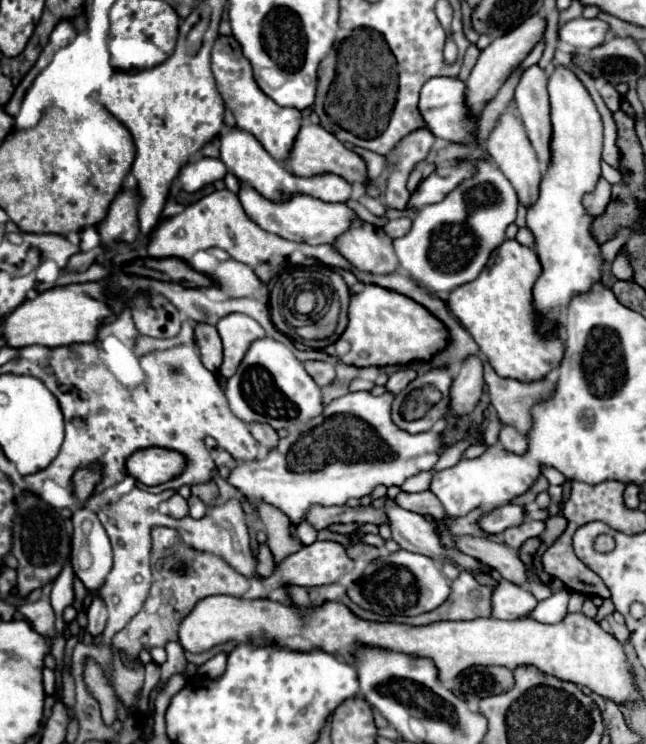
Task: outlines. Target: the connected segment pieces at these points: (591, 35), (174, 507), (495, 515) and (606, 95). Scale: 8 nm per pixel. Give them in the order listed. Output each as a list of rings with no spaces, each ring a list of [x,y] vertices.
[[[576,18],[558,26],[558,38],[574,48],[590,50],[602,44],[606,36],[608,36],[608,24],[604,24],[598,18],[592,18],[592,20]]]
[[[174,494],[174,496],[168,500],[168,504],[170,504],[170,516],[182,518],[182,516],[188,514],[188,504],[186,504],[186,500],[184,500],[180,494]]]
[[[504,504],[500,508],[490,510],[488,514],[484,514],[478,522],[478,526],[486,532],[486,534],[500,534],[506,528],[518,526],[524,520],[524,508],[518,504]]]
[[[606,84],[606,86],[600,90],[600,96],[602,96],[602,100],[604,100],[604,104],[608,106],[610,112],[620,110],[620,100],[622,100],[622,96],[616,92],[616,88],[614,88],[612,84]]]

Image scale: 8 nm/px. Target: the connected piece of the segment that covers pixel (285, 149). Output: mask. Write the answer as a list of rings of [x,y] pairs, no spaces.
[[[218,36],[214,48],[212,48],[212,72],[216,78],[218,92],[224,100],[224,104],[232,110],[236,124],[250,132],[262,146],[264,150],[278,162],[286,160],[292,142],[302,126],[302,114],[296,108],[284,108],[278,106],[274,100],[270,100],[254,82],[252,78],[252,68],[250,62],[242,56],[240,44],[232,36]]]

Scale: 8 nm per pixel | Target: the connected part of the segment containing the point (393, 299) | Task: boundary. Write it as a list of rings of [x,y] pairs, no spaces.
[[[364,286],[362,292],[352,294],[350,310],[348,310],[348,328],[340,336],[340,340],[328,348],[326,354],[342,360],[344,364],[366,368],[366,366],[394,366],[394,364],[410,364],[410,362],[428,362],[434,354],[442,352],[448,346],[448,330],[444,324],[428,314],[424,306],[404,298],[402,294],[384,290],[380,286]]]

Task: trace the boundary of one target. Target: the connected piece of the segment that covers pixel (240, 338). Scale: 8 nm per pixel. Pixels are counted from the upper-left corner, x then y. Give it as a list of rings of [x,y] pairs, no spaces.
[[[228,314],[228,316],[220,318],[220,322],[216,324],[216,330],[224,344],[224,362],[218,370],[218,374],[222,376],[220,388],[224,390],[226,380],[236,372],[236,366],[244,358],[248,346],[256,338],[266,336],[266,332],[256,320],[252,320],[246,314]]]

